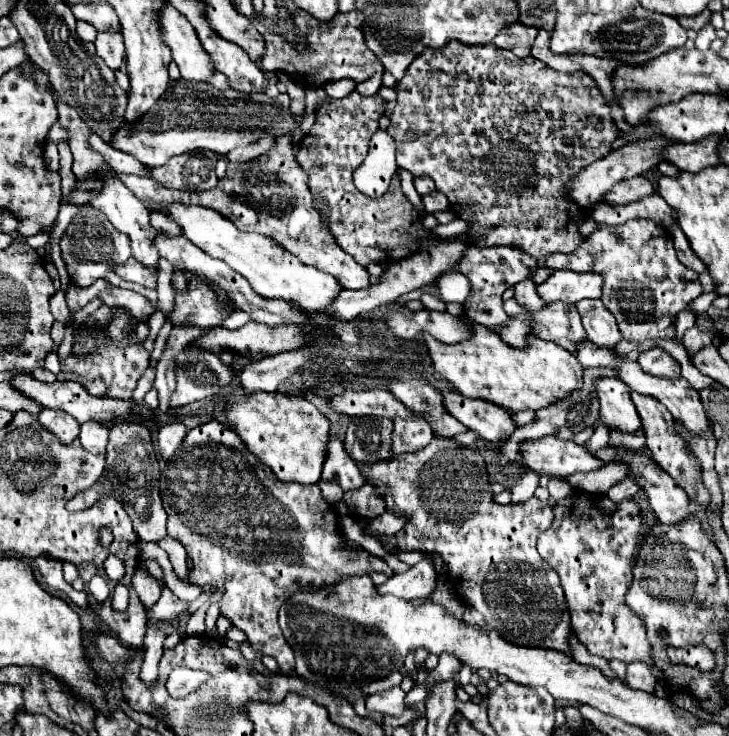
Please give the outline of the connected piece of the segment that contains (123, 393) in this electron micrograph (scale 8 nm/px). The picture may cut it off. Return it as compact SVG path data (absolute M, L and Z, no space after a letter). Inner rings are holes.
M102 340L100 346L96 348L96 352L92 352L88 356L74 356L74 354L70 354L62 362L58 380L60 382L74 380L74 382L82 384L84 388L88 388L88 392L92 396L96 394L96 396L110 396L110 398L118 398L118 400L130 400L132 392L136 388L136 382L144 374L144 370L146 370L149 362L150 354L142 345L118 348L114 344Z

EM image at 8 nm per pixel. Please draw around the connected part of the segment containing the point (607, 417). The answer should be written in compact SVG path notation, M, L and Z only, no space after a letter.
M618 378L598 380L600 422L620 434L636 434L642 430L640 416L628 396L628 386Z

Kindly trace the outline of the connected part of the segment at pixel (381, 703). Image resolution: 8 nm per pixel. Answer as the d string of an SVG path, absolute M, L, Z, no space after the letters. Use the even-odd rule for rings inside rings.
M396 686L396 688L390 688L386 692L380 692L380 694L372 694L368 696L366 700L366 708L370 712L380 712L380 714L388 714L388 716L398 716L402 714L408 706L406 706L406 692Z

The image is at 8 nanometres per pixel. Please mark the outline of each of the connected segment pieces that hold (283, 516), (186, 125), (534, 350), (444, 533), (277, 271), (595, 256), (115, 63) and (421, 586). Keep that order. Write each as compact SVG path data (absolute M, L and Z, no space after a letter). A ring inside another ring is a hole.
M210 420L188 432L182 448L178 448L176 456L162 468L160 496L168 514L168 534L182 542L194 562L189 581L203 585L222 580L224 590L218 600L222 616L246 634L258 654L276 658L284 674L294 670L294 652L278 626L278 608L288 596L304 586L310 588L312 582L332 584L336 582L336 576L368 572L394 574L382 558L372 556L370 552L348 552L340 546L336 512L324 498L320 498L318 484L304 486L278 480L276 474L260 464L260 460L254 460L248 448L240 444L240 438L232 436L232 430L218 420Z
M184 78L174 82L174 94L160 98L144 118L134 124L122 124L108 144L116 150L132 154L148 168L166 164L172 156L210 150L216 154L228 154L236 146L252 144L268 134L294 132L294 144L302 140L302 130L294 128L290 112L290 96L284 92L278 98L268 98L264 92L242 94L238 90L218 90L210 84L192 84Z
M470 322L470 338L444 344L430 334L424 334L434 368L468 398L482 398L494 402L506 410L540 410L552 404L554 400L566 398L572 390L582 388L582 366L568 350L558 344L544 342L536 336L530 336L524 348L514 348L506 344L496 332L488 330L478 322Z
M434 436L432 442L434 444L434 460L428 460L428 462L410 462L412 456L400 456L392 462L378 462L374 466L362 466L362 472L364 476L368 476L376 486L380 486L380 492L386 496L388 500L388 512L396 512L396 514L404 514L408 516L408 522L404 524L404 528L400 532L396 532L396 546L400 550L426 550L426 552L432 552L432 554L440 554L442 556L442 562L446 564L448 572L450 572L450 582L458 594L458 598L466 604L466 606L472 606L476 608L484 618L486 618L486 624L500 632L500 636L512 644L518 644L518 646L538 646L538 648L552 648L552 650L560 650L560 652L566 652L570 656L570 646L566 642L568 634L570 634L570 614L568 614L568 608L566 608L566 600L564 600L564 592L562 592L562 586L560 586L560 578L558 574L540 558L538 550L536 550L536 540L538 536L552 526L552 520L554 520L554 512L552 512L552 506L548 502L542 502L538 498L532 498L524 504L496 504L494 502L494 494L490 490L490 480L488 480L488 472L486 472L486 462L482 458L482 452L476 450L476 448L468 448L464 444L458 444L454 438L442 438L442 436Z
M170 202L170 204L164 204L162 208L158 208L156 212L164 214L172 222L176 222L182 230L182 236L186 236L194 246L198 246L212 258L224 260L232 270L242 274L250 282L250 286L264 298L294 300L294 302L298 302L300 308L322 312L342 290L336 284L334 276L320 272L318 268L302 264L288 250L276 246L268 236L248 234L248 232L240 232L240 230L232 228L232 220L226 220L216 210L210 210L204 206L194 206L194 204Z
M630 220L622 226L598 224L598 230L576 252L548 256L548 266L602 274L602 302L620 324L624 340L674 338L674 316L702 294L698 272L678 260L670 232L652 224L652 220Z
M102 32L98 34L96 42L96 54L106 62L106 66L110 70L118 70L122 60L124 60L124 42L120 34L110 34L110 32Z
M422 560L416 566L412 566L408 572L394 574L386 584L376 588L380 594L392 594L404 600L412 600L418 596L426 598L434 590L434 580L436 580L436 572L432 564Z

